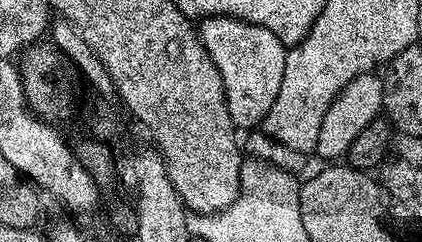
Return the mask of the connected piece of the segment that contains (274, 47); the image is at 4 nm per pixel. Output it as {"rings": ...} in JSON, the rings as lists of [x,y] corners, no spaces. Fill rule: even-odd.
{"rings":[[[206,16],[200,21],[199,35],[223,78],[223,90],[232,122],[238,128],[258,127],[274,105],[283,81],[287,48],[271,30],[234,16]]]}

